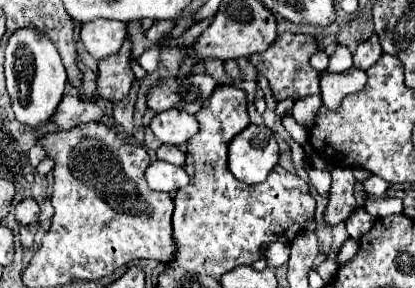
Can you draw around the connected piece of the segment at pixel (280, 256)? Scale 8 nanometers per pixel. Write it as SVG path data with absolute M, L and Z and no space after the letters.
M271 243L265 251L265 257L269 261L269 269L275 271L275 267L283 265L289 261L289 245L283 245L283 243Z

